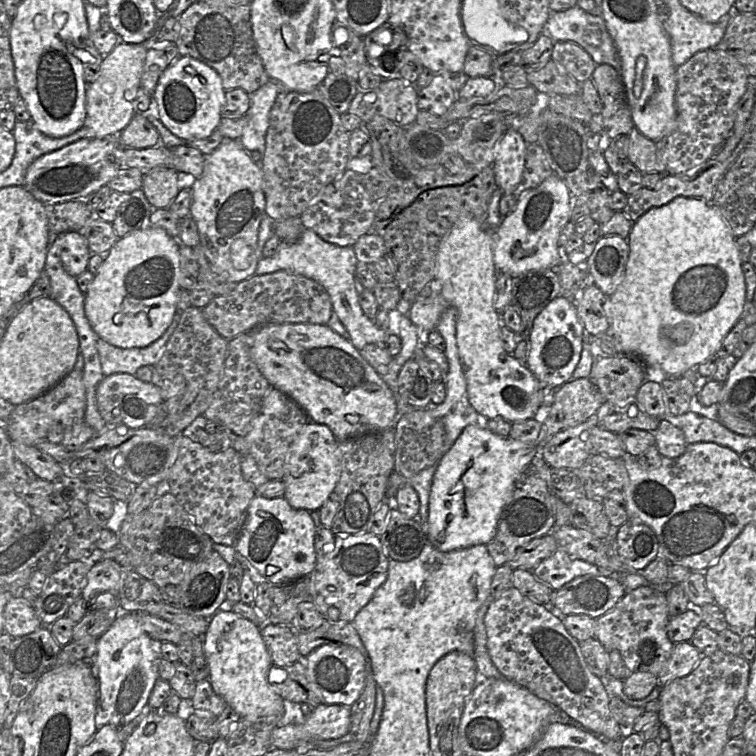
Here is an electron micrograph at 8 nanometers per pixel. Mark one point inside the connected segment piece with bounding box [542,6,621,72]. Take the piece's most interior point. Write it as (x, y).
(588, 31)

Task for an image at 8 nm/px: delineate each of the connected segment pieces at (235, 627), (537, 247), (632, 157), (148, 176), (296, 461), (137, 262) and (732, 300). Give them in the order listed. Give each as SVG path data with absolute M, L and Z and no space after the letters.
M226 600L211 617L203 636L204 652L209 665L209 681L216 694L238 713L241 719L256 721L270 715L281 715L278 726L301 724L306 716L301 711L301 703L283 699L275 692L275 686L268 682L268 672L273 663L261 634L260 626L231 611Z
M555 174L546 178L539 186L521 193L515 208L502 219L493 231L493 261L497 272L516 278L531 270L551 269L561 263L558 254L558 237L571 215L570 192L565 183Z
M635 127L628 133L629 145L627 161L642 173L657 172L665 174L664 165L656 156L655 141L642 135Z
M164 166L144 172L142 189L152 205L168 208L181 189L179 173Z
M309 421L291 444L284 465L283 497L295 509L319 510L333 495L341 476L341 452L338 440L324 424Z
M142 227L138 230L132 231L130 234L122 238L119 238L109 250L108 257L103 260L98 272L95 274L93 281L88 286L88 290L85 293L85 315L95 333L109 344L119 348L144 348L158 340L170 326L177 309L180 289L180 256L178 238L173 238L160 227Z
M678 196L640 216L627 243L629 255L623 279L606 298L610 336L619 355L635 356L666 377L682 376L716 354L743 312L745 282L735 237L719 211L705 200Z

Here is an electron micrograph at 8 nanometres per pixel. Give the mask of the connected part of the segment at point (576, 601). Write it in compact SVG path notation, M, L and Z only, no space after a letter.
M583 575L553 590L550 604L563 615L586 614L598 619L612 609L626 591L609 575Z

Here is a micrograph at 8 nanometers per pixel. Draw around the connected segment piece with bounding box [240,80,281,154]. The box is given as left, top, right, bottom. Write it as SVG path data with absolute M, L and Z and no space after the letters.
M269 80L250 94L250 107L245 114L248 123L240 137L240 143L246 151L256 150L264 154L270 111L280 91L278 82Z

